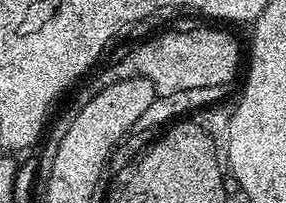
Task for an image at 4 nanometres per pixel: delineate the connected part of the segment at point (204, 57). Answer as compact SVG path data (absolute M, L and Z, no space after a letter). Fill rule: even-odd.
M210 26L214 27L194 27L191 31L166 31L163 35L154 35L151 39L144 40L135 51L128 52L123 59L116 60L111 67L106 67L103 71L95 70L73 92L74 100L62 112L60 112L61 110L57 112L58 120L56 120L56 115L53 122L49 124L44 135L44 142L37 148L37 151L39 150L38 172L32 177L33 182L39 183L43 187L48 185L56 149L60 149L60 141L64 138L62 131L68 133L68 125L72 125L70 119L76 121L76 113L80 113L80 109L84 105L88 105L88 101L92 101L92 97L96 93L100 93L100 89L108 89L108 85L116 85L116 81L131 79L139 75L152 81L155 95L176 93L180 89L204 89L208 85L220 85L221 87L230 85L234 74L238 71L238 43L228 32L218 28L221 26Z

